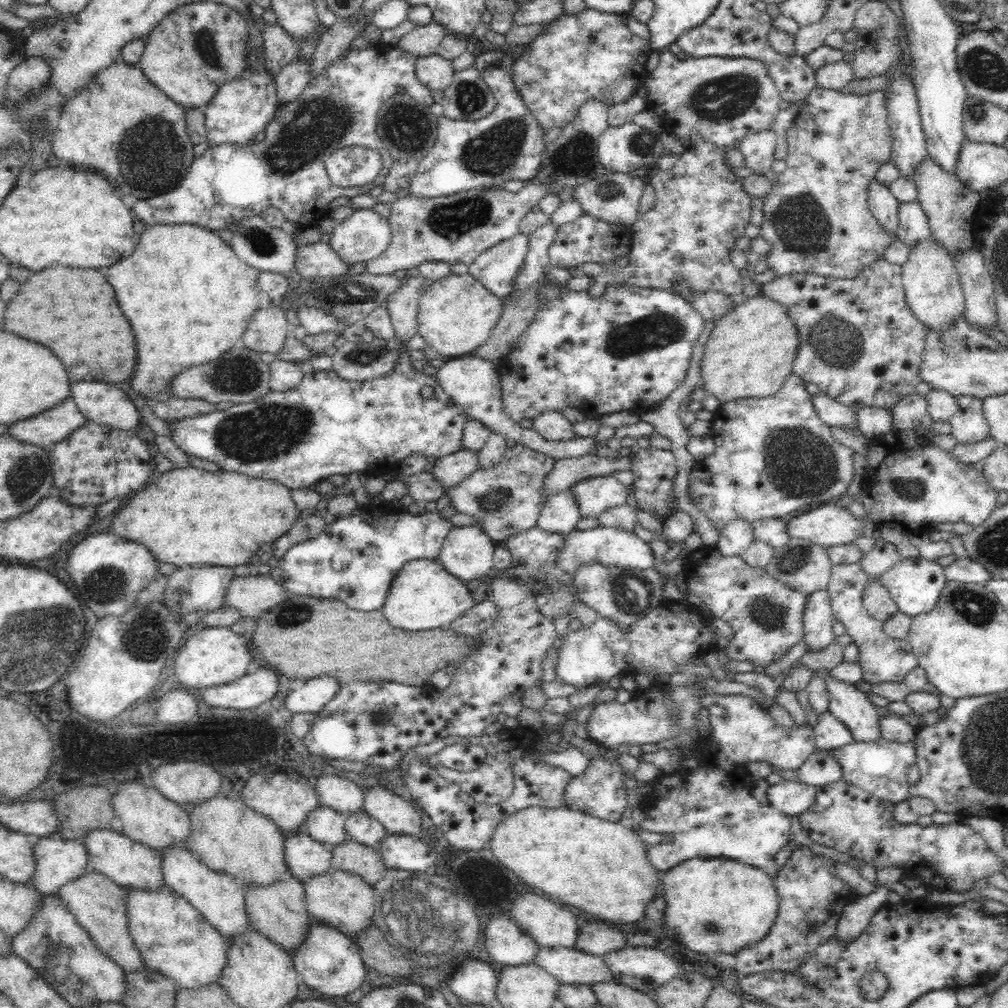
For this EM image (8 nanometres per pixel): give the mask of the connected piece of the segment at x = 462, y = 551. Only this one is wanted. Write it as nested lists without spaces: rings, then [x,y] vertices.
[[[478,526],[453,527],[444,538],[437,561],[463,583],[480,579],[493,568],[492,541]]]

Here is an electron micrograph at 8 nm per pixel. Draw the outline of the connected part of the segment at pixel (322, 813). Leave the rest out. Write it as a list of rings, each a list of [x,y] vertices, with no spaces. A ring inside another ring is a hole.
[[[319,805],[308,815],[306,832],[331,851],[335,846],[348,840],[345,832],[345,822],[348,817],[346,813],[339,813],[334,809]]]

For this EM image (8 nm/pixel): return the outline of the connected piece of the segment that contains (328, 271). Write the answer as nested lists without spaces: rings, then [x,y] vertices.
[[[318,241],[297,248],[293,267],[302,280],[312,280],[344,275],[350,265],[340,260],[328,243]]]

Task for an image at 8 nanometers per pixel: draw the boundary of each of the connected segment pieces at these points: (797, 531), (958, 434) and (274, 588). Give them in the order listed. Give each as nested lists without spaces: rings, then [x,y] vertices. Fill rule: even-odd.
[[[832,504],[821,505],[810,511],[793,514],[785,519],[785,522],[785,534],[788,535],[788,538],[806,539],[812,544],[822,547],[852,543],[855,538],[862,536],[864,528],[864,524],[860,520],[856,520],[849,510],[838,508]]]
[[[960,395],[957,410],[950,418],[951,435],[957,442],[968,443],[989,437],[990,427],[983,413],[983,399]]]
[[[268,574],[236,576],[224,594],[224,607],[238,610],[244,618],[256,619],[272,606],[286,600],[288,593]]]

